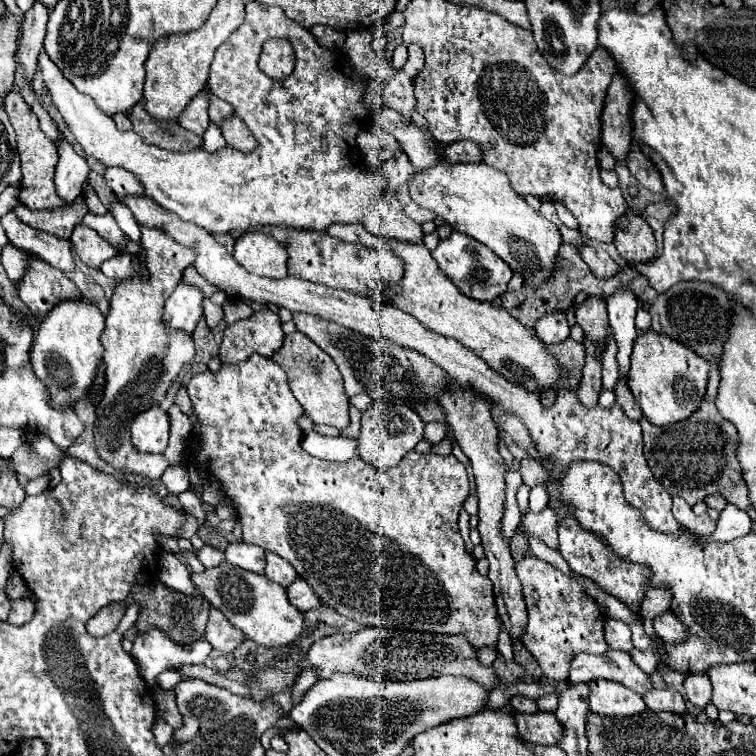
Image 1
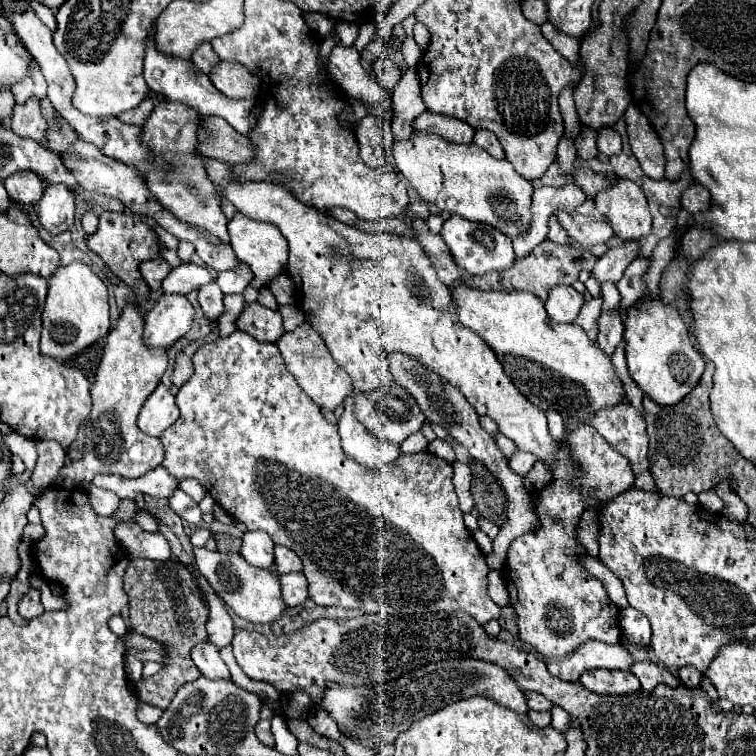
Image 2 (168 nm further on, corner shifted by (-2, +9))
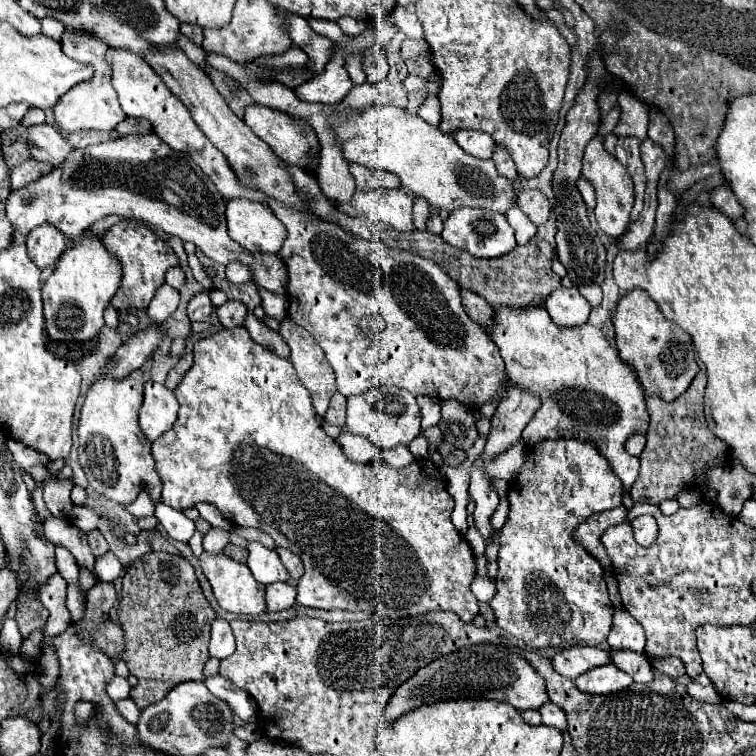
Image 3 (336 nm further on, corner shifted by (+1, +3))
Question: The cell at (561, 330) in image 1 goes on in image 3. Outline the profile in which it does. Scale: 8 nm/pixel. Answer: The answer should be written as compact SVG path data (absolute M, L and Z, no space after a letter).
M558 287L548 295L546 309L556 325L576 327L588 321L592 305L580 295L578 287Z

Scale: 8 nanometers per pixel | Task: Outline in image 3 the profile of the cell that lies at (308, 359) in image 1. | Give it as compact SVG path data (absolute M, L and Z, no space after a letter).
M284 319L278 333L292 349L290 361L296 369L300 383L308 389L312 397L314 411L318 415L324 415L330 397L336 393L334 369L328 365L324 351L320 349L316 339L306 329L300 329L292 319Z

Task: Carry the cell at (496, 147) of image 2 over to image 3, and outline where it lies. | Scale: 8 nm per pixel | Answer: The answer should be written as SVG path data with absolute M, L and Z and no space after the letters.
M496 145L496 153L494 153L492 161L496 163L496 169L498 169L500 175L508 177L510 181L516 181L516 179L518 179L518 171L516 171L516 165L514 165L512 157L510 157L508 151L502 149L500 145Z

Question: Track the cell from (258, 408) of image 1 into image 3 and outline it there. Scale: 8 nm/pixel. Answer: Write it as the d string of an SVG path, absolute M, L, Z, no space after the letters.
M244 327L234 329L222 329L214 333L212 337L200 339L194 343L194 365L190 371L182 377L174 391L178 399L178 419L164 435L160 435L152 443L154 459L158 473L164 483L162 501L174 509L188 509L194 507L200 501L216 505L222 515L240 527L254 527L262 529L268 535L272 535L276 547L286 547L292 553L302 557L304 563L304 575L298 579L298 603L304 607L316 607L316 609L346 609L346 611L376 611L390 617L408 617L408 615L422 615L428 611L454 611L462 621L472 621L478 615L478 601L470 591L472 577L476 575L474 555L468 545L468 541L456 531L456 527L450 521L450 513L454 509L454 501L446 491L444 475L434 467L428 459L416 459L406 469L392 469L384 462L352 463L340 449L340 445L328 437L322 429L322 425L314 419L312 399L308 397L308 391L304 385L298 383L294 365L288 359L276 357L272 351L264 349L262 345L254 343Z

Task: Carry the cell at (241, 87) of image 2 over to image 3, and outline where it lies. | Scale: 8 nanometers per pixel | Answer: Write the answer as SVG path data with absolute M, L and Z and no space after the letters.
M182 33L178 35L178 41L176 41L176 43L178 43L178 47L186 53L186 57L188 57L190 61L194 61L194 63L196 63L196 65L200 65L200 67L206 67L206 65L208 65L208 63L206 63L206 59L204 59L204 57L206 57L204 49L202 49L202 47L198 47L198 45L194 45L192 41L188 43L188 39L186 39Z

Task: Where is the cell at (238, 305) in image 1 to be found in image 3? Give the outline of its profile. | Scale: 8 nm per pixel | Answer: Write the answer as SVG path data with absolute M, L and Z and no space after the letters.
M226 301L222 307L218 307L218 319L226 329L240 327L244 323L246 313L248 313L248 309L240 301Z

